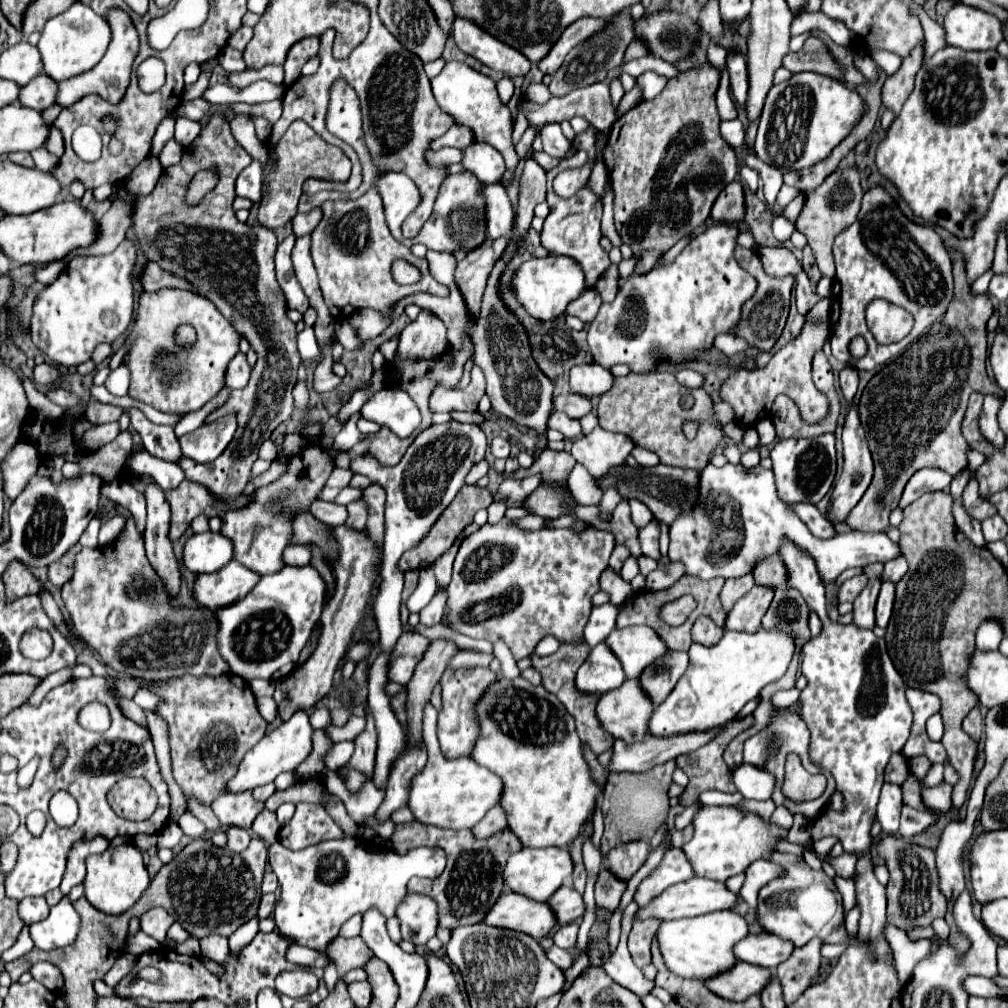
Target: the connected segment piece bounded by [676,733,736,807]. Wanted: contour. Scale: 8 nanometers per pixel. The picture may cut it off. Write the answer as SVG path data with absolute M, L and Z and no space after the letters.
M720 733L716 741L712 741L712 753L706 753L706 747L700 747L692 753L676 757L676 765L688 775L688 785L684 793L678 797L682 807L700 805L700 793L706 789L720 789L720 791L736 791L732 783L732 769L726 767L722 753L728 743L724 743L728 735Z

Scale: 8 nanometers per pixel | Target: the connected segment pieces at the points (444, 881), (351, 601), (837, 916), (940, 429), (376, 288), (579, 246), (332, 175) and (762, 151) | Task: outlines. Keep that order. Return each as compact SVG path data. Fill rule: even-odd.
M418 821L396 825L396 833L392 835L392 847L396 853L406 853L408 849L420 847L424 843L446 851L448 869L444 869L444 873L436 879L414 877L412 881L408 881L408 891L428 895L438 903L440 927L456 929L462 925L482 923L486 913L492 909L492 905L502 895L504 867L508 863L508 857L522 849L520 839L510 829L496 833L488 839L476 839L472 835L472 831L468 831L468 829L452 831L452 829L442 829L436 825L422 825Z
M348 525L336 527L336 537L340 537L340 561L334 565L334 579L336 589L332 599L326 603L322 611L322 635L316 653L306 661L304 667L296 667L284 681L276 681L274 701L278 703L278 715L288 721L296 711L312 709L322 697L328 695L332 687L332 675L344 657L346 649L352 643L354 631L358 629L366 607L372 601L374 581L378 577L378 563L380 563L380 545L374 543L372 535L366 529L354 529Z
M774 851L770 855L770 861L780 865L784 869L784 875L774 877L758 893L758 897L760 897L758 921L762 923L764 931L790 939L790 941L794 941L796 947L806 945L814 937L820 937L826 943L846 943L848 937L834 935L838 931L840 923L844 921L842 897L840 897L834 881L828 875L824 875L822 871L808 867L800 855Z
M948 249L954 265L954 301L948 307L944 319L940 323L934 323L928 337L920 337L916 343L912 343L896 361L884 365L866 385L858 411L860 421L866 429L866 439L874 457L874 479L856 509L846 517L846 525L854 531L862 533L880 533L888 529L888 515L892 509L896 509L896 503L900 501L900 493L906 487L906 481L910 479L910 469L922 469L922 467L938 467L938 469L964 469L966 467L966 451L968 443L964 441L960 433L960 421L966 413L966 403L970 393L982 391L982 393L996 393L1004 397L1004 391L994 385L994 381L986 375L986 357L988 357L988 345L986 345L986 323L990 315L994 313L992 303L986 293L974 293L972 285L966 277L966 265L964 255L958 249Z
M370 189L356 201L326 201L322 205L324 217L316 231L312 233L312 261L318 271L320 291L328 307L338 309L380 309L388 313L388 309L402 297L412 293L430 293L436 297L448 297L448 287L438 283L428 269L426 259L418 259L412 255L408 247L396 243L394 237L388 237L388 225L380 207L380 193ZM406 259L422 271L422 281L414 287L400 287L390 273L392 261Z
M576 151L572 157L564 159L558 167L554 167L550 173L548 173L548 193L546 193L546 203L550 205L550 215L546 217L544 221L544 229L542 229L542 245L554 253L554 255L566 255L566 257L572 257L576 261L580 261L582 269L584 269L584 275L586 275L586 281L588 285L586 287L592 287L596 283L596 279L600 277L600 273L604 271L604 267L610 265L610 259L608 259L608 253L602 249L600 245L600 237L602 237L602 231L600 231L600 219L602 219L602 203L598 199L598 195L588 187L584 185L578 193L574 193L570 199L562 199L554 193L552 189L552 181L554 177L564 171L564 169L580 169L588 163L588 153L586 151Z
M294 121L294 125L288 127L286 135L278 143L278 167L276 171L264 169L264 175L268 179L268 193L262 199L258 219L264 227L268 229L278 229L284 227L292 217L296 215L296 207L300 201L302 193L302 183L308 177L324 177L324 179L334 179L334 181L346 181L350 175L350 159L336 147L328 145L322 141L304 121Z
M796 73L788 81L774 85L770 89L764 109L762 109L760 123L758 123L758 137L756 137L754 151L758 147L758 157L764 163L774 165L782 173L812 167L812 165L820 163L822 159L826 159L830 155L830 151L844 137L848 137L852 133L852 129L860 123L864 107L866 107L866 101L860 97L860 93L856 93L854 89L848 89L842 81L820 75L820 73Z

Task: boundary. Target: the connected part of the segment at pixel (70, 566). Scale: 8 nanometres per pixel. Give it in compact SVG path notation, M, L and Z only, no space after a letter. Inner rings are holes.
M74 545L70 549L70 553L66 553L60 561L56 561L56 563L52 563L48 567L48 579L50 579L52 585L62 587L66 581L72 579L72 573L74 573L74 557L80 553L80 549L82 549L80 545Z

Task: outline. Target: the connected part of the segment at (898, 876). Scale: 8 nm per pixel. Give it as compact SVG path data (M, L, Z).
M884 837L878 843L878 853L886 859L886 867L890 871L890 881L886 885L890 925L904 931L912 931L916 927L930 927L936 917L946 915L948 901L940 891L936 855L932 849L916 843L906 843L896 837Z

